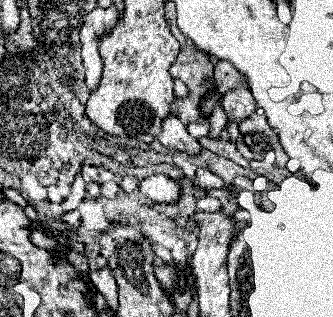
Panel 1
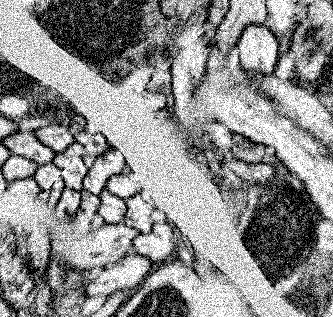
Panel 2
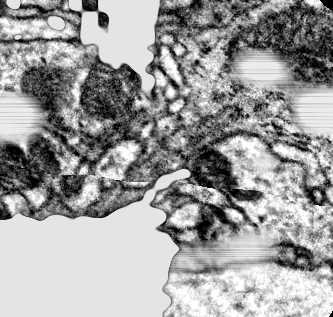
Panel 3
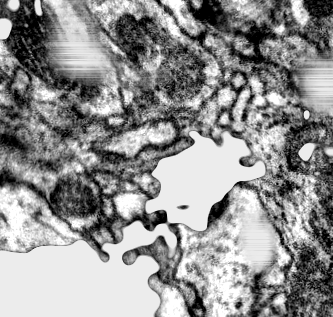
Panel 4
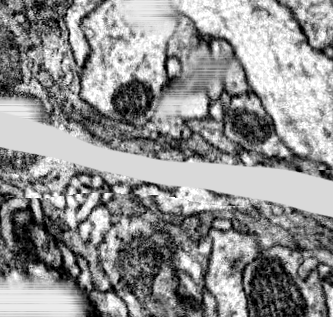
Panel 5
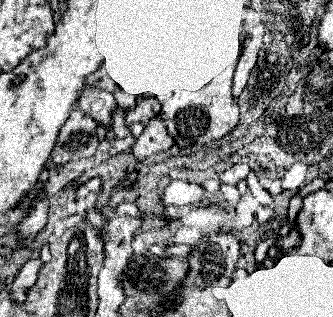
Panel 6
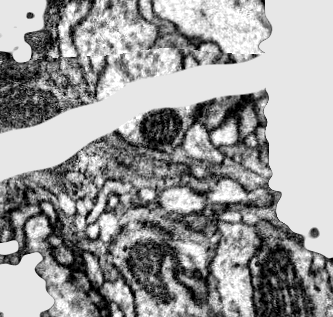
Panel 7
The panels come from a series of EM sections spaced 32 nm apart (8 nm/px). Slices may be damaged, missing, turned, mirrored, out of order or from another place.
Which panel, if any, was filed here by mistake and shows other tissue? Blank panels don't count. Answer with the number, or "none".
2

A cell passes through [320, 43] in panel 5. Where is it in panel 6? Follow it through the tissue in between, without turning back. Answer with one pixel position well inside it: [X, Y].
[24, 20]

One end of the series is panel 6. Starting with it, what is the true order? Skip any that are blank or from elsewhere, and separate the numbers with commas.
6, 1, 7, 5, 4, 3

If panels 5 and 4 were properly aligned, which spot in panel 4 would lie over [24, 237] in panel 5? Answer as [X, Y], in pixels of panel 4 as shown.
[302, 54]

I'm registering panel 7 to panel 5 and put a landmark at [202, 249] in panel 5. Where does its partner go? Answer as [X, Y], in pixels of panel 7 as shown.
[211, 239]

